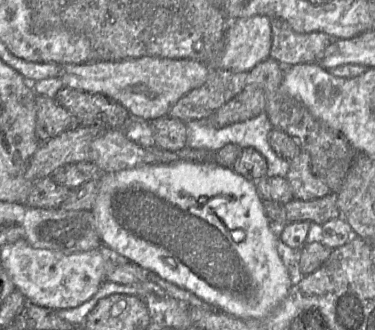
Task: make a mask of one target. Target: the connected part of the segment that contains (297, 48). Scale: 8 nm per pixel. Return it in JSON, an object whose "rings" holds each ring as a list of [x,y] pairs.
{"rings":[[[270,19],[271,48],[269,57],[283,67],[318,62],[332,38],[322,32],[297,33],[284,20]]]}

